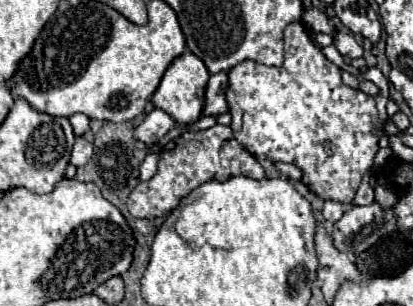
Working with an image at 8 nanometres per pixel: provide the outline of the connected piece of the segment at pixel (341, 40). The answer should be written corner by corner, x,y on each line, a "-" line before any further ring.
336,33
334,37
334,45
342,55
348,55
350,59
362,57
362,47
356,43
356,39
348,33

